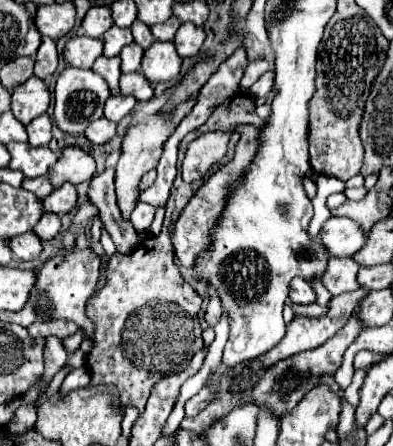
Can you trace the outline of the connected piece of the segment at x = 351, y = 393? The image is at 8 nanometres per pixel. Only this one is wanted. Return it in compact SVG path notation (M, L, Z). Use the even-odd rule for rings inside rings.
M362 369L356 371L356 373L354 373L354 379L352 379L352 383L350 383L350 387L344 391L344 399L346 399L352 407L358 405L358 391L360 391L360 387L362 387L364 375L366 375L366 371L362 371Z

